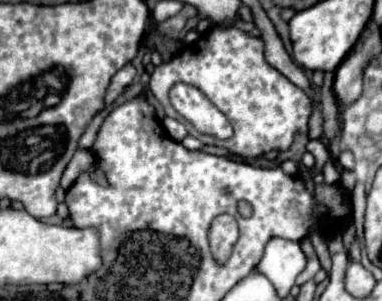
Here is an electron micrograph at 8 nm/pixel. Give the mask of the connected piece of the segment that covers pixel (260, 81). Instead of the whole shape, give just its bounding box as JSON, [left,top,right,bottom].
[149,27,313,157]

